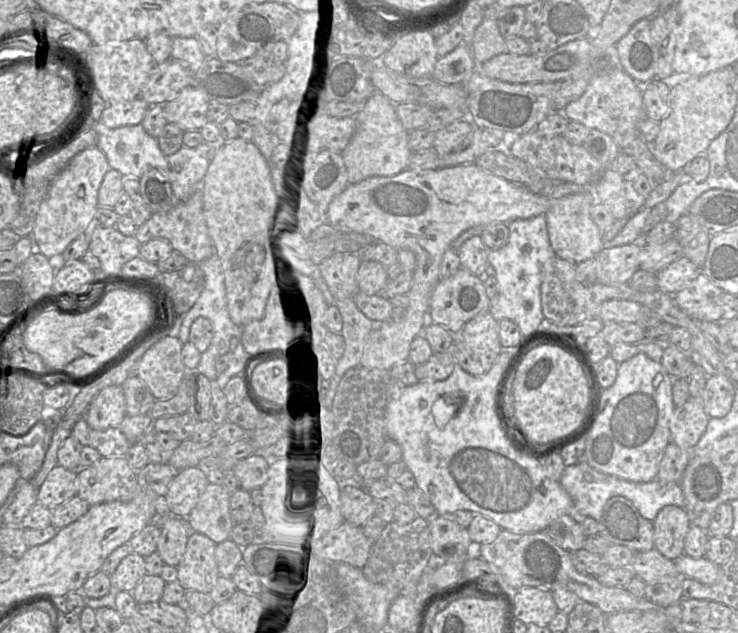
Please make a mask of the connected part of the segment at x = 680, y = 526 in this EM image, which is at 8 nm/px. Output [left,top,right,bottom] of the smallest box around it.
[652,505,691,561]

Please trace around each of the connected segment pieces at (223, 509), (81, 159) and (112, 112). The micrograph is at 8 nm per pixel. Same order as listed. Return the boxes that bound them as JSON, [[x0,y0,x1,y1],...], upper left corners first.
[[186,483,235,544],[31,148,110,258],[100,97,149,129]]

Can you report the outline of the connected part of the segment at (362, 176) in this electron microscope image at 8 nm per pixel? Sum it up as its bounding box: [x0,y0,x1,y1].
[341,91,412,184]

